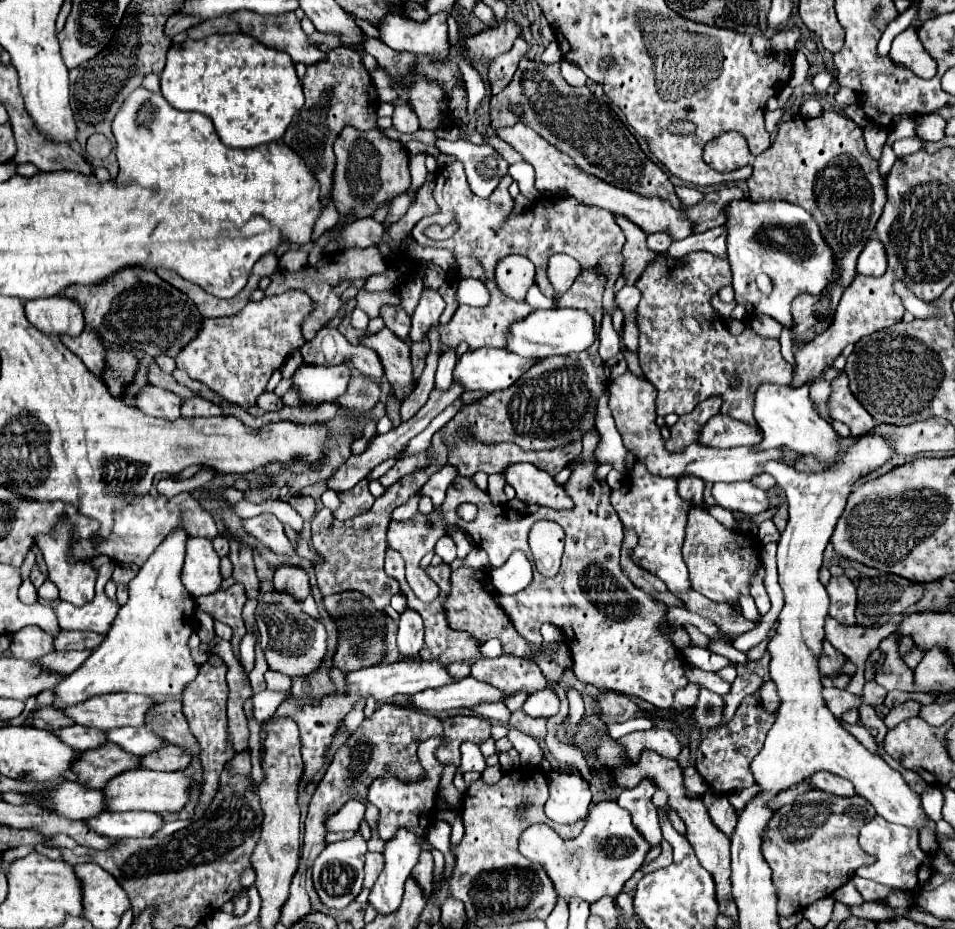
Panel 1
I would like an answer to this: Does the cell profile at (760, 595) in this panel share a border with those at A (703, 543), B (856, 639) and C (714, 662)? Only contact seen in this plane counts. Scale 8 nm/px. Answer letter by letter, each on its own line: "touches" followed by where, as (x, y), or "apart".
A: touches (751, 576)
B: apart
C: apart

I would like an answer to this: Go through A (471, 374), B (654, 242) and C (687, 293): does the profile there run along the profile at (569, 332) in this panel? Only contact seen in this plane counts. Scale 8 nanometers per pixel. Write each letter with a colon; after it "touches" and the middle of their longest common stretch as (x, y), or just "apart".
A: touches (520, 355)
B: apart
C: apart

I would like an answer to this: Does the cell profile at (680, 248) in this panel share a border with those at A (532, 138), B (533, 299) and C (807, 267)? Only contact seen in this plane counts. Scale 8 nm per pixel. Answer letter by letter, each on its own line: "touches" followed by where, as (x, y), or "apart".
A: touches (683, 238)
B: apart
C: touches (726, 241)

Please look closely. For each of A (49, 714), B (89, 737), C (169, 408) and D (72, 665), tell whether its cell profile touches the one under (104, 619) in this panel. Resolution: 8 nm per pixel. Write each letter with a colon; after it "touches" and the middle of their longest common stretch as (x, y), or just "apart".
A: apart
B: apart
C: apart
D: apart

